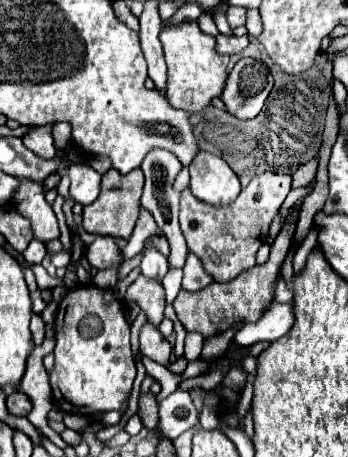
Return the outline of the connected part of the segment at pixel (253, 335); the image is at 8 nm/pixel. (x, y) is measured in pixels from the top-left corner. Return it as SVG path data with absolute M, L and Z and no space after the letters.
M273 301L261 315L259 321L255 323L245 323L237 335L235 335L235 343L247 347L259 341L277 341L279 337L283 337L293 325L293 307L285 305L285 303L277 303Z

